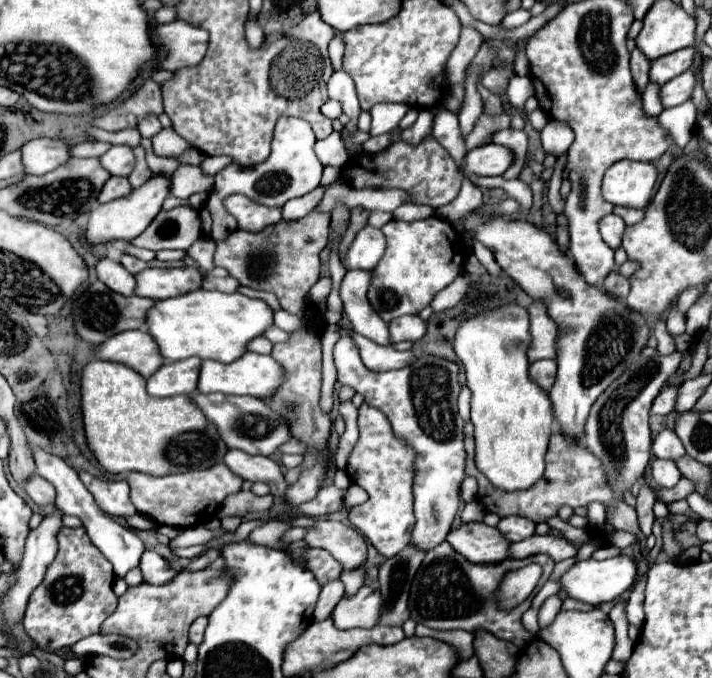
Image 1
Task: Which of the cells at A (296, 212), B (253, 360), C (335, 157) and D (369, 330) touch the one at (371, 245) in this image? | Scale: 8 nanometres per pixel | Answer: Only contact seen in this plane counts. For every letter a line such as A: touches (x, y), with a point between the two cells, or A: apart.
A: apart
B: apart
C: apart
D: touches (360, 268)

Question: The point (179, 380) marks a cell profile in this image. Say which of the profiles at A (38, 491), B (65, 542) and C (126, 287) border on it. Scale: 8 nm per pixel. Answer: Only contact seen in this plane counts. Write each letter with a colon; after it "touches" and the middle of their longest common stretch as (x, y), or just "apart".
A: apart
B: apart
C: apart

